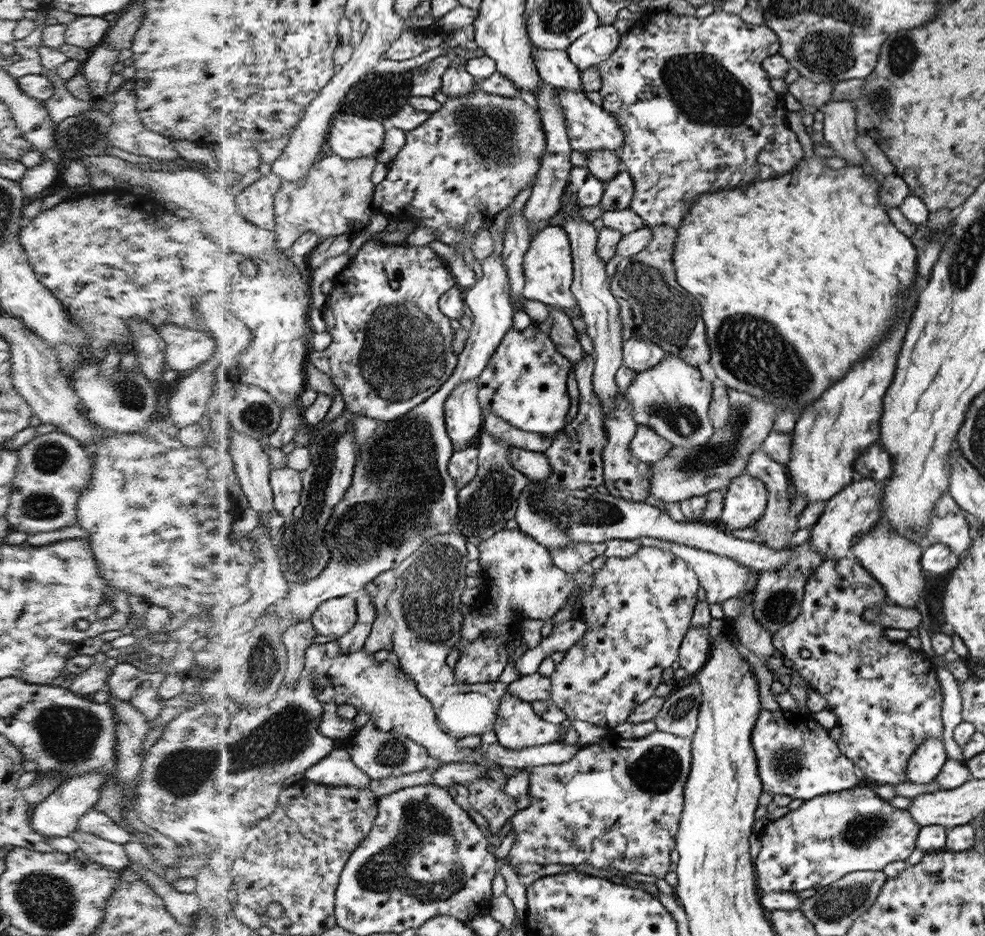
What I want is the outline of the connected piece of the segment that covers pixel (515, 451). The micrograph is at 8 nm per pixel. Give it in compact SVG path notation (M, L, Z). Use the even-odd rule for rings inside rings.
M513 447L508 455L510 464L529 480L548 480L551 464L543 452Z

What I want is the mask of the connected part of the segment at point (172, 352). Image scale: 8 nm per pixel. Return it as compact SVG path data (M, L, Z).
M163 324L158 330L165 342L165 364L167 368L178 370L179 374L185 374L198 368L214 354L214 338L208 333L198 332L198 329L190 330L180 325Z

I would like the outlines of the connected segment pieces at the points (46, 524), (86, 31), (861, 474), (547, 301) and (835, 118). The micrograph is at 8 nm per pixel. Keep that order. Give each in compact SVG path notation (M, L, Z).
M57 429L35 436L26 444L21 444L17 451L18 466L5 516L13 531L30 536L77 525L76 504L93 475L93 462L88 450L74 437Z
M80 16L70 22L66 28L65 44L82 49L93 50L102 44L110 30L110 24L104 17Z
M876 442L870 446L858 460L856 460L857 479L871 478L871 480L878 480L884 483L893 471L893 464L891 456L883 449L883 446Z
M548 225L536 233L530 241L523 258L525 285L523 297L536 300L546 306L574 308L577 298L573 296L573 255L568 232L560 225Z
M832 98L819 107L819 110L824 114L823 143L836 153L836 157L844 159L845 165L861 165L864 154L854 144L854 138L857 136L857 112L851 101Z

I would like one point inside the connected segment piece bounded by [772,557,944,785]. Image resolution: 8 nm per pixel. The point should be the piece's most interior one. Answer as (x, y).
(885, 695)

